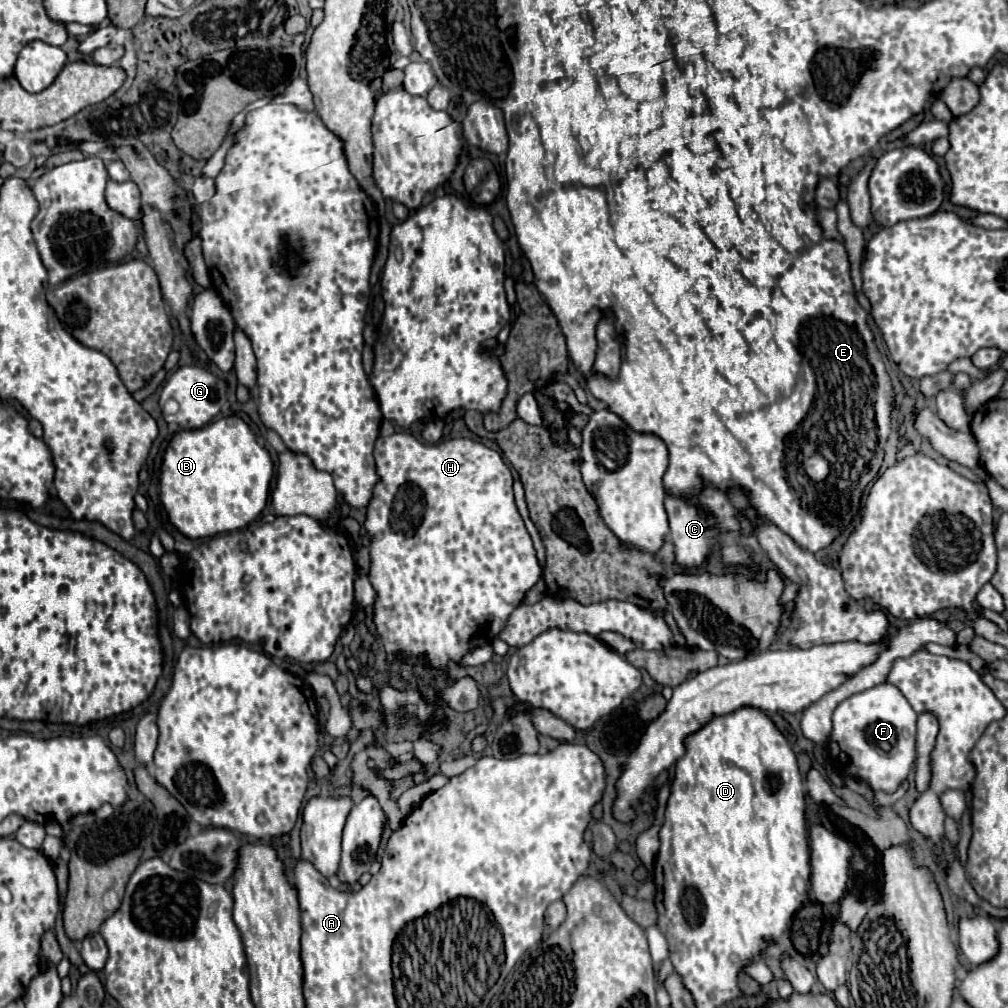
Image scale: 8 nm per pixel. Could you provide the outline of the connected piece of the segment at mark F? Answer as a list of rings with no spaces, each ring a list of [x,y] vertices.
[[[881,683],[841,701],[833,711],[833,733],[829,737],[829,753],[839,767],[871,785],[893,793],[903,779],[907,779],[917,753],[915,753],[915,725],[917,713],[905,701],[903,693],[891,685]]]

